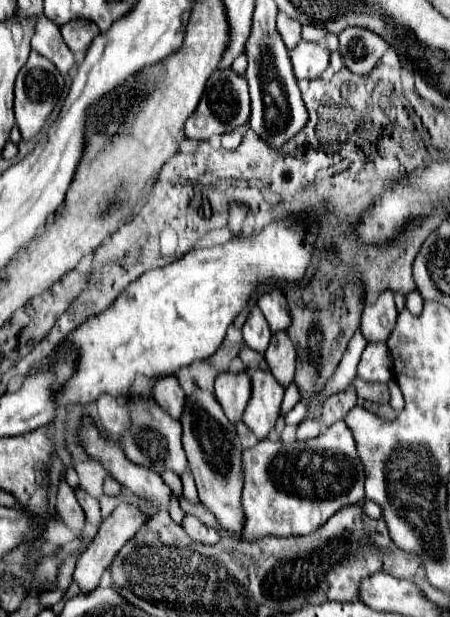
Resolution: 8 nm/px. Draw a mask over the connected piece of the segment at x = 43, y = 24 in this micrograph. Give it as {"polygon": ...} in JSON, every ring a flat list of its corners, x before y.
{"polygon":[[45,16,37,18,37,32,31,40,31,48,37,50,39,54,47,56,61,74,67,74,69,68,75,64,73,52,65,46,65,42,59,34,59,26,49,22]]}

